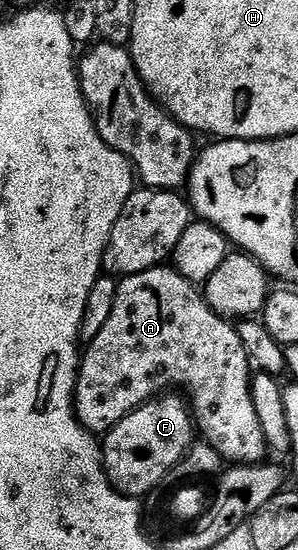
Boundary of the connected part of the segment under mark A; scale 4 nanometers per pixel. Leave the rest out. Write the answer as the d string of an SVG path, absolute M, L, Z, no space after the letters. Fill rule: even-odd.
M163 264L161 266L153 266L150 270L123 277L118 283L118 295L116 296L115 307L112 308L112 316L109 317L104 328L100 329L99 335L90 340L86 347L80 358L76 409L78 417L82 419L83 423L89 429L95 432L105 431L120 421L124 415L129 414L131 410L137 410L139 406L146 405L159 392L166 392L171 388L178 388L174 386L187 386L199 408L202 410L211 410L214 413L214 418L218 421L218 426L222 429L223 436L230 442L238 442L239 459L237 461L239 463L261 463L267 457L265 454L268 454L268 447L264 430L260 424L260 416L256 412L256 404L253 402L251 362L249 360L249 354L245 350L244 341L238 335L238 326L233 321L227 320L223 315L215 312L210 307L209 302L206 301L203 291L195 283L189 282L173 265Z

